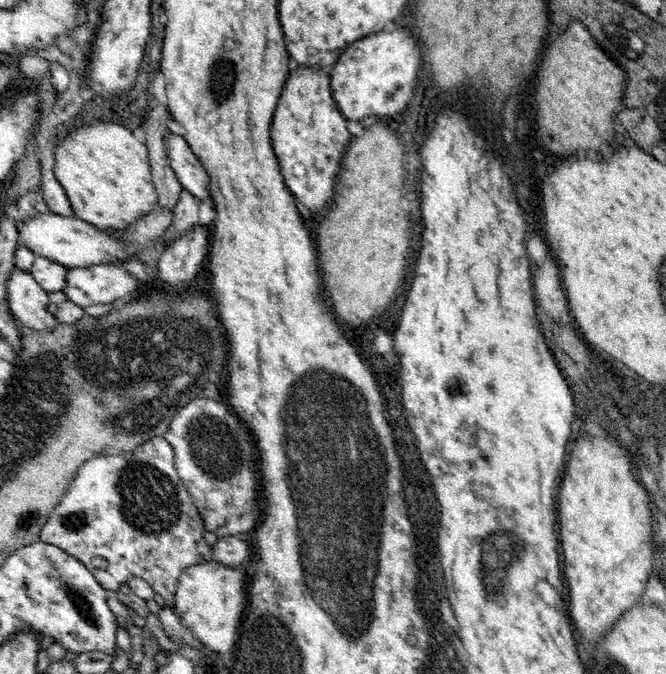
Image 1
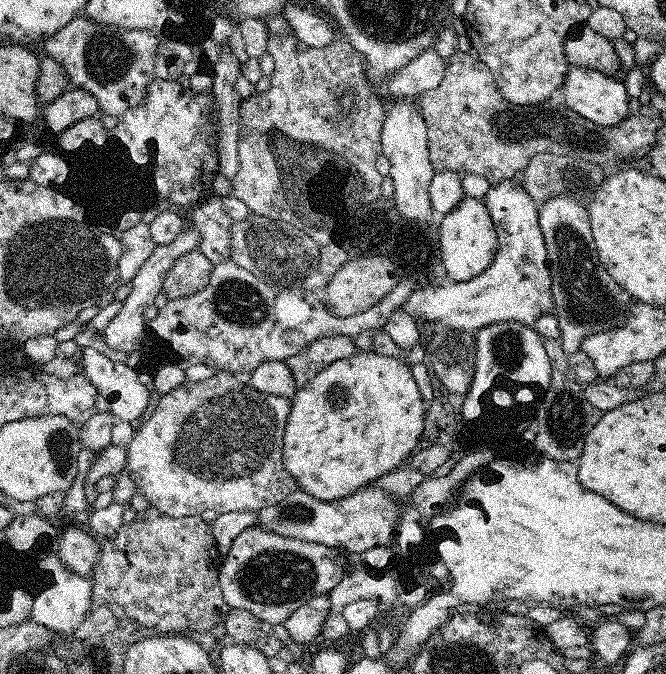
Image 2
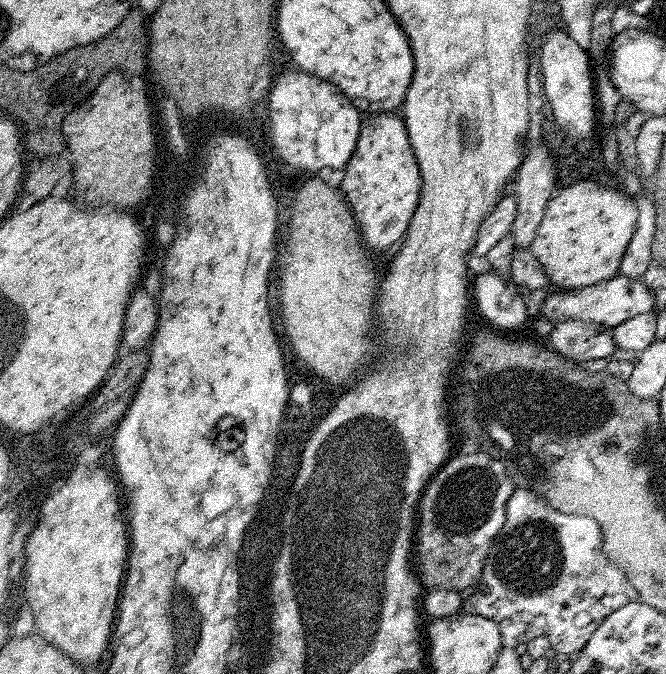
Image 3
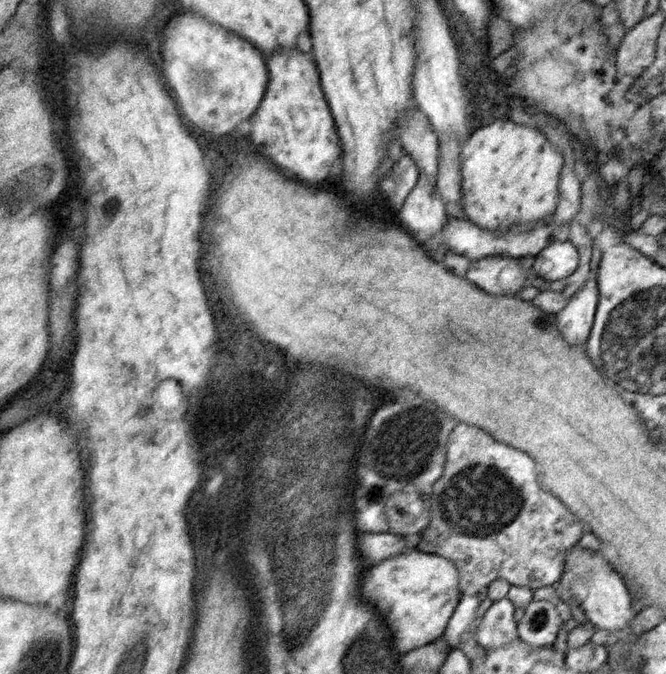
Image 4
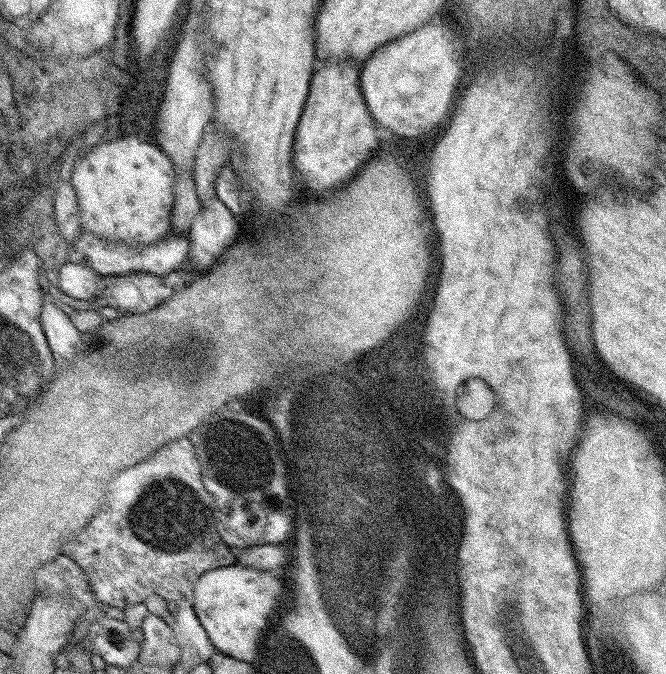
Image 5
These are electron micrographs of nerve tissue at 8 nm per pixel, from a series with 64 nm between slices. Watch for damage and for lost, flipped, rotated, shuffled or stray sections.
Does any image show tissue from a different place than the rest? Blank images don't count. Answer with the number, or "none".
2

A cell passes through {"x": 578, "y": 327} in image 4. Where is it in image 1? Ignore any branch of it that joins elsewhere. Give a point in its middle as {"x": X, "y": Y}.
{"x": 29, "y": 303}

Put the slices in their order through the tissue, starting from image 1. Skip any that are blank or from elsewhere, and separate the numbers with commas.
1, 3, 5, 4

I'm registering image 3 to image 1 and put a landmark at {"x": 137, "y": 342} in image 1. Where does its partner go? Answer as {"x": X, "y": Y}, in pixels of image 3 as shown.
{"x": 549, "y": 398}

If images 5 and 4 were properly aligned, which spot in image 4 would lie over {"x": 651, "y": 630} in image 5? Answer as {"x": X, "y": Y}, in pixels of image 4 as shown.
{"x": 6, "y": 639}

